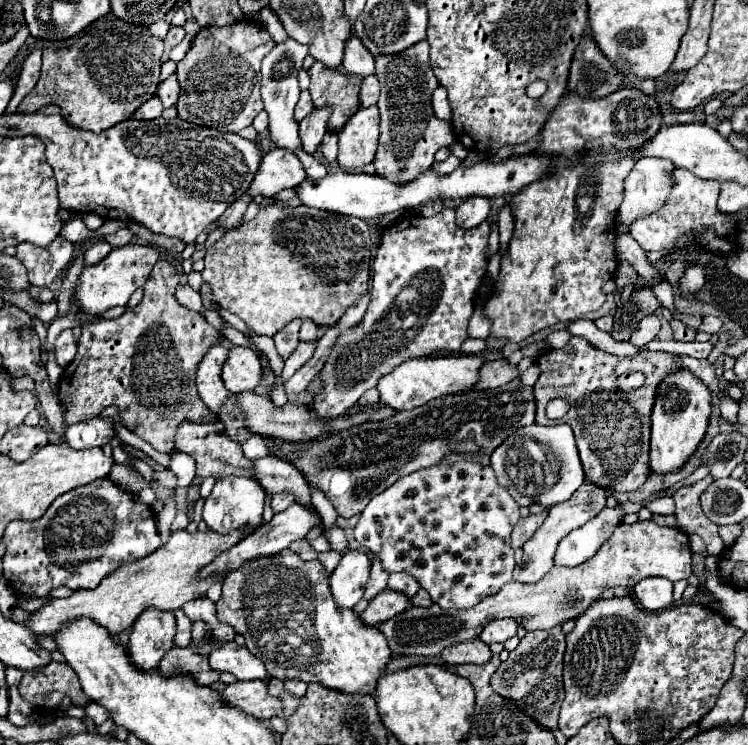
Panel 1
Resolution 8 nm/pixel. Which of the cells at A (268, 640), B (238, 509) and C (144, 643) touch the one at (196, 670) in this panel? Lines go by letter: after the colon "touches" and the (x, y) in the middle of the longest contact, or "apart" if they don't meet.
A: apart
B: apart
C: touches (164, 654)

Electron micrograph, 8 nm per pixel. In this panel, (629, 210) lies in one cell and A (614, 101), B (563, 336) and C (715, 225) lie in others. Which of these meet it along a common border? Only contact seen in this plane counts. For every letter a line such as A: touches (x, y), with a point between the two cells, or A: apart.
A: touches (622, 196)
B: apart
C: touches (661, 207)

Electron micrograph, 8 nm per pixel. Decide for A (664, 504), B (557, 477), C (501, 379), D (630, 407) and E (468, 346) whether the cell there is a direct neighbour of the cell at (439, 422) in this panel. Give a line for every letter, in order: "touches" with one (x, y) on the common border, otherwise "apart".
A: apart
B: touches (509, 436)
C: touches (495, 387)
D: touches (535, 403)
E: apart

